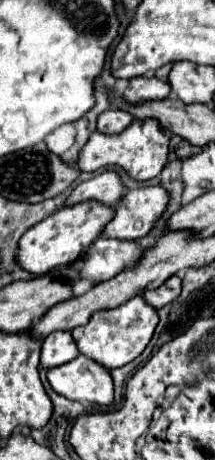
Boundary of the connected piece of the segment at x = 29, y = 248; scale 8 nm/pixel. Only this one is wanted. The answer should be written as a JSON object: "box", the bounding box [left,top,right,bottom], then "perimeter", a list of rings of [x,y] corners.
{"box":[16,201,114,275],"perimeter":[[[96,201],[78,203],[74,207],[62,207],[22,235],[18,243],[16,263],[20,263],[20,267],[24,267],[24,271],[32,275],[46,275],[62,265],[72,265],[76,259],[82,257],[88,245],[102,233],[104,225],[112,219],[112,215],[114,215],[112,207],[104,207]]]}

